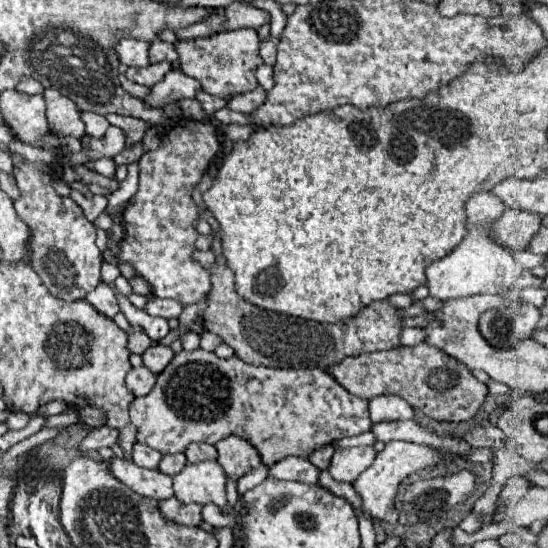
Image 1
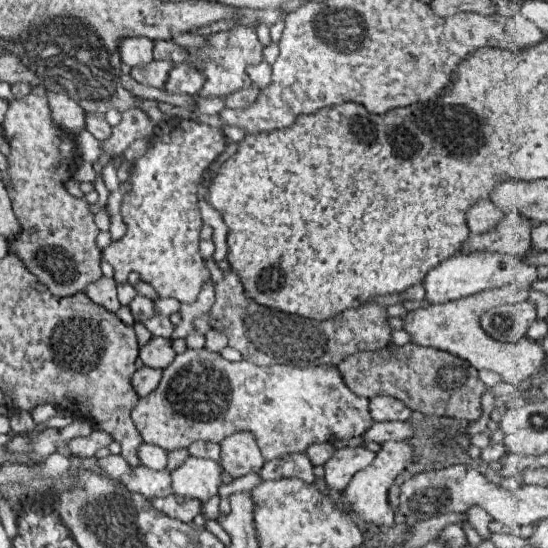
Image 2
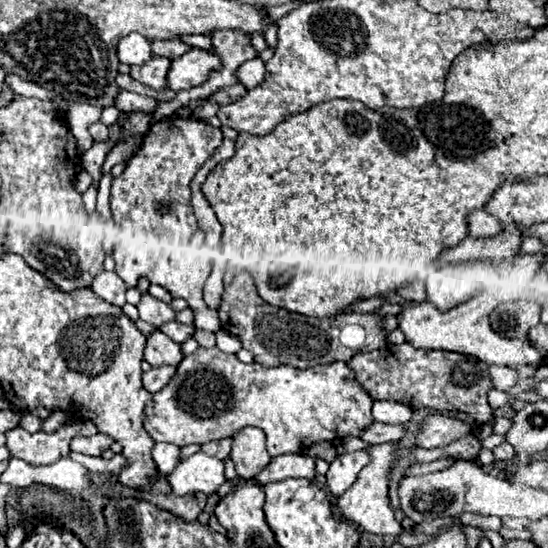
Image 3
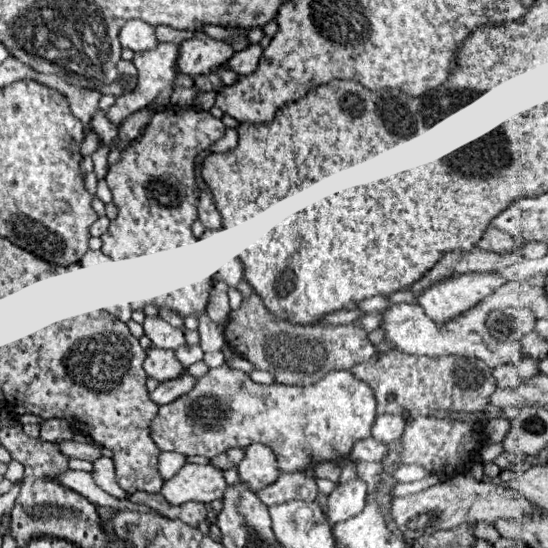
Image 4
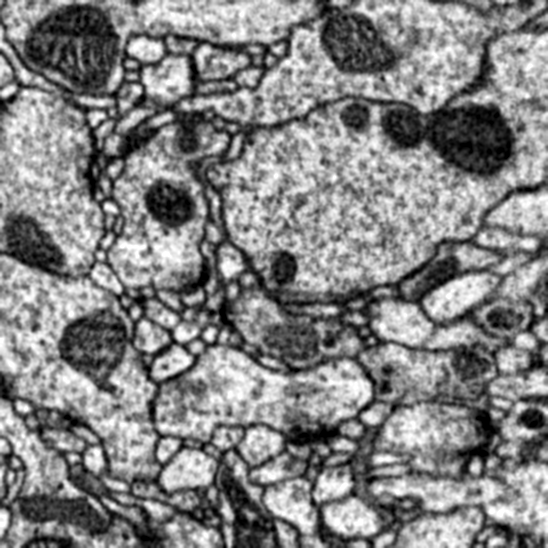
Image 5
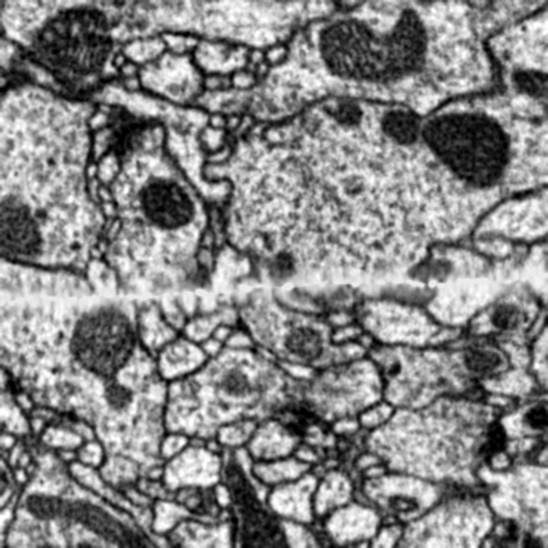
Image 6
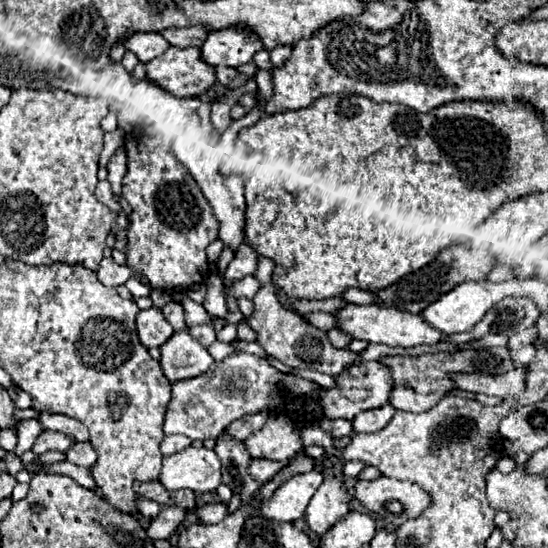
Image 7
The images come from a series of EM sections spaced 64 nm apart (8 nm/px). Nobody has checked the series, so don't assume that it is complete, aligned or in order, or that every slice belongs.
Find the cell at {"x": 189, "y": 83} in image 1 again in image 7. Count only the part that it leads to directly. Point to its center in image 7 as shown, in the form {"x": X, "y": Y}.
{"x": 230, "y": 48}

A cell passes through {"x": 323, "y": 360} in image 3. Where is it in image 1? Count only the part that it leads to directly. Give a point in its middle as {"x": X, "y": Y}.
{"x": 263, "y": 338}

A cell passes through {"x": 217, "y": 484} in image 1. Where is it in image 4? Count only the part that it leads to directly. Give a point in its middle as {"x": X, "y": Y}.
{"x": 198, "y": 483}

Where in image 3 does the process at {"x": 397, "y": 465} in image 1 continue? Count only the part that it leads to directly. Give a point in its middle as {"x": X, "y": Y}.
{"x": 366, "y": 507}

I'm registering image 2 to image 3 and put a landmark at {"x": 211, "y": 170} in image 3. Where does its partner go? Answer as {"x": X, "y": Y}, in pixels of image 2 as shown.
{"x": 216, "y": 171}

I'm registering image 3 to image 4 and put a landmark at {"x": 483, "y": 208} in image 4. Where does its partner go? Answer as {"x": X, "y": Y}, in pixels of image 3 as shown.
{"x": 474, "y": 197}

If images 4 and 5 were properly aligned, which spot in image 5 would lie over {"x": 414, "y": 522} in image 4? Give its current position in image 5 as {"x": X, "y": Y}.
{"x": 406, "y": 504}

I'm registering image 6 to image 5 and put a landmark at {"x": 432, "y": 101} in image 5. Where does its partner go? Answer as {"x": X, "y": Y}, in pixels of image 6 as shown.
{"x": 427, "y": 101}

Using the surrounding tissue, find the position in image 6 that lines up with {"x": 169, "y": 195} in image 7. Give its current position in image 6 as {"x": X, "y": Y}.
{"x": 160, "y": 193}

